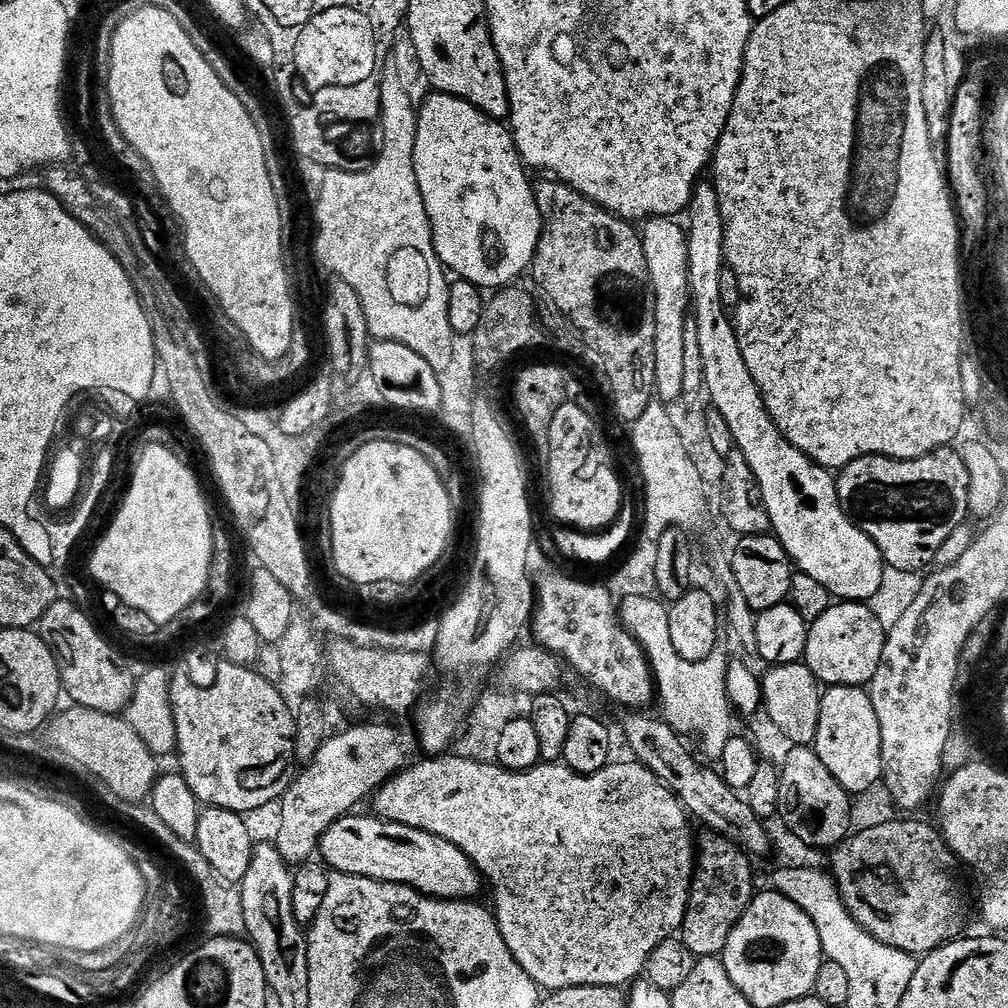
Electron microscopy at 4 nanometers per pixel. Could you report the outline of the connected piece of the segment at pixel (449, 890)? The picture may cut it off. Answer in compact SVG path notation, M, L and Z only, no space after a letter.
M349 814L336 820L320 839L319 855L333 873L365 876L391 884L406 884L426 896L444 900L469 900L479 897L482 877L475 864L458 846L429 832L381 820L375 814Z

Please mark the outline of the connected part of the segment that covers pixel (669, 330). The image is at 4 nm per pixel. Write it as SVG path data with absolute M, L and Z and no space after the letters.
M649 217L642 237L651 282L656 293L656 311L652 327L655 330L655 370L654 386L659 399L672 404L685 391L686 367L685 326L688 323L692 295L689 284L689 256L687 231L671 217Z

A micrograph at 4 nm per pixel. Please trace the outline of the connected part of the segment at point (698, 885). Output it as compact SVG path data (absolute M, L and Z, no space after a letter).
M706 836L698 844L698 871L688 901L688 913L684 916L682 942L678 946L678 950L687 949L696 958L719 957L723 953L734 926L753 898L748 894L748 876L754 872L753 865L748 864L749 857L724 836Z

